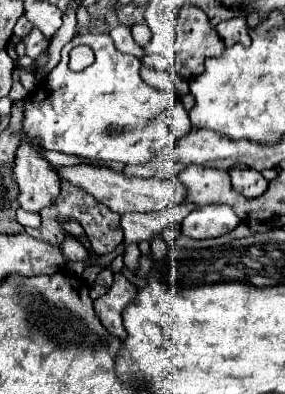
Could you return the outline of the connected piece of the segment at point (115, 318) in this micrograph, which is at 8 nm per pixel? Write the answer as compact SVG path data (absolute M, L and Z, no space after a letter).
M115 274L113 286L95 300L95 310L101 322L109 332L119 336L121 340L127 338L125 326L123 326L123 310L131 304L131 300L137 296L137 286L131 284L123 274Z

